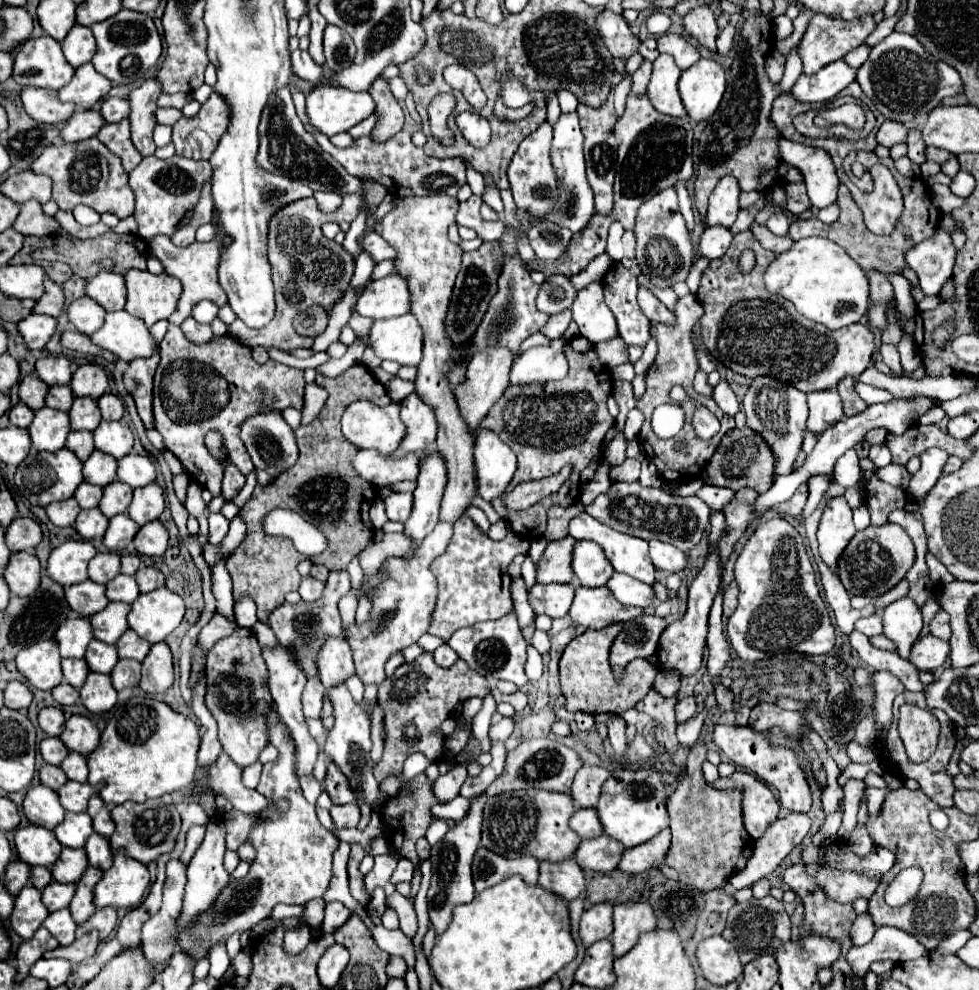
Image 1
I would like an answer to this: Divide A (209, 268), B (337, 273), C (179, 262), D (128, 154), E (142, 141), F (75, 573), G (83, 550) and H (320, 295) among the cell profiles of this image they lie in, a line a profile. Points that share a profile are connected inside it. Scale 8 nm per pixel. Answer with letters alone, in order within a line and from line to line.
A C
B H
D
E
F G

